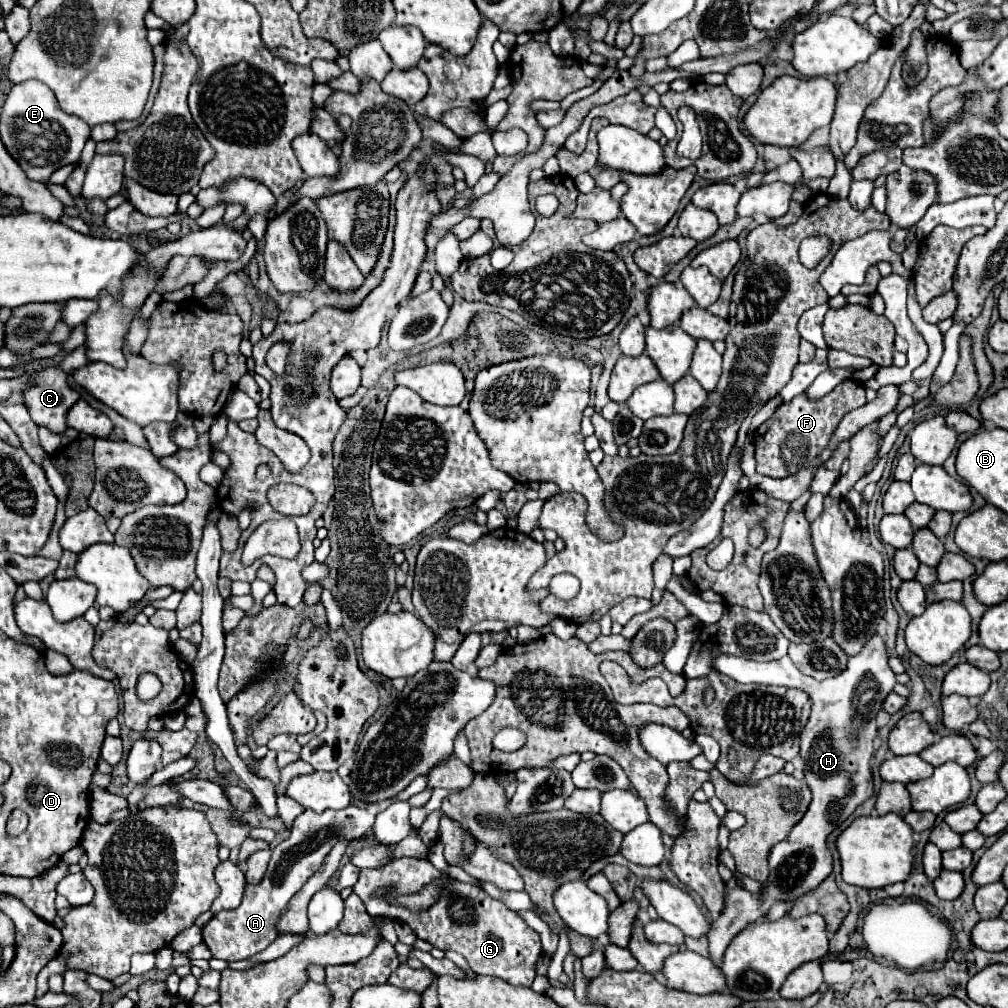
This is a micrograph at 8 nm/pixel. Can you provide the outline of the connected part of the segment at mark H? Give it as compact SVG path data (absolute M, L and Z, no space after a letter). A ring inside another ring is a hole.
M873 635L869 639L869 645L865 645L865 649L857 655L857 657L849 657L847 661L847 669L839 675L835 675L833 679L825 679L825 681L817 681L809 675L803 675L799 669L793 667L791 659L785 655L783 659L777 661L769 661L769 663L755 663L743 657L719 657L717 659L717 671L721 671L723 675L739 681L739 683L759 683L759 685L787 685L793 689L801 689L805 693L809 693L811 699L811 715L807 719L807 725L801 731L801 759L805 761L805 781L813 793L811 805L807 809L807 813L803 815L803 819L791 829L791 833L787 835L785 841L779 841L771 847L769 851L769 879L763 883L761 893L757 893L757 897L765 903L771 905L775 901L793 901L793 899L801 899L803 895L807 895L811 889L815 889L823 879L827 879L831 875L833 869L833 857L827 851L825 839L827 835L841 825L865 799L869 799L873 795L873 781L871 781L871 769L869 769L869 761L873 755L873 739L877 735L877 725L875 725L875 715L881 709L883 699L887 697L887 693L893 689L895 685L895 673L889 669L887 665L887 649L885 643L881 641L879 635Z

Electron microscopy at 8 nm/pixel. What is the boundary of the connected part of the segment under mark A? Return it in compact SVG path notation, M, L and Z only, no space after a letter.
M393 799L367 805L365 809L359 809L357 805L349 805L345 809L327 809L325 813L309 813L303 811L291 829L291 835L281 841L271 855L269 867L261 879L261 883L245 885L243 901L235 911L221 911L217 913L205 927L203 927L203 943L211 949L213 957L225 959L225 961L237 961L253 957L255 953L263 951L273 939L277 939L277 921L281 917L281 911L289 903L289 899L301 889L301 885L315 873L315 869L321 867L321 861L325 853L337 843L337 839L359 839L365 831L373 827L375 815L383 811Z

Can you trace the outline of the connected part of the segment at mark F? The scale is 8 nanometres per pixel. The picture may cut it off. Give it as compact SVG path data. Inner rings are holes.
M854 379L843 381L817 401L811 401L805 395L797 395L791 403L783 403L773 413L773 417L767 419L755 433L755 437L759 437L755 439L757 471L767 477L787 477L803 467L809 467L823 453L823 449L829 447L843 415L857 407L863 407L865 403L865 387Z

